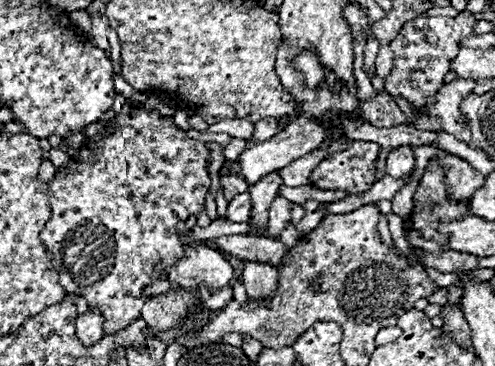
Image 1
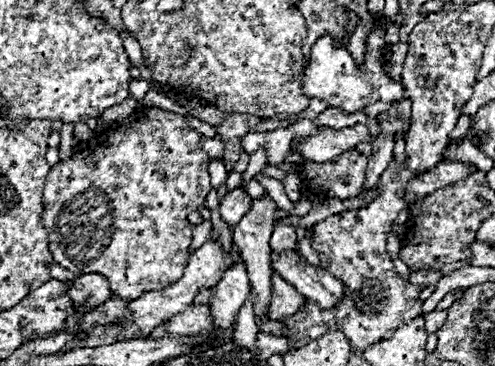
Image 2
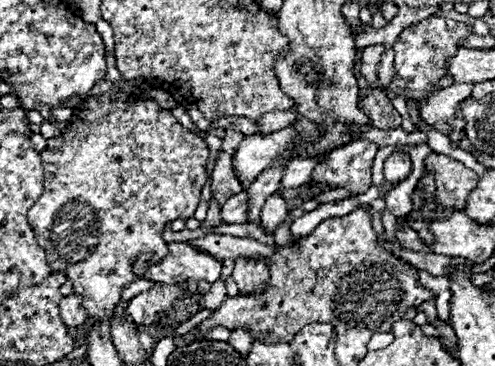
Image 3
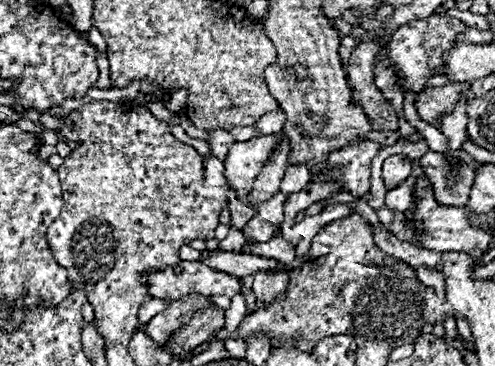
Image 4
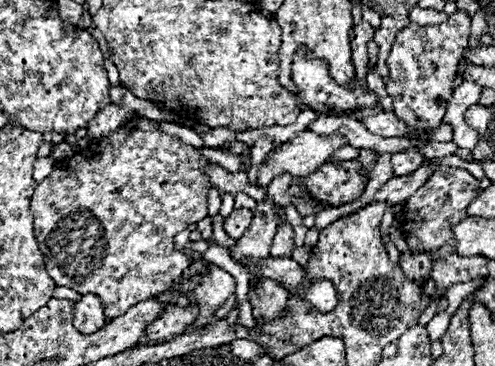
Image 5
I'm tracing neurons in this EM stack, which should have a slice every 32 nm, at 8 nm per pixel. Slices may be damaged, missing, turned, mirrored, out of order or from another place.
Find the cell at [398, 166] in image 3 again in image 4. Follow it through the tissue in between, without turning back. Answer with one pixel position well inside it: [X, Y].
[397, 169]

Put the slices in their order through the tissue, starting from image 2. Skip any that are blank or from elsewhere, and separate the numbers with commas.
2, 5, 1, 3, 4

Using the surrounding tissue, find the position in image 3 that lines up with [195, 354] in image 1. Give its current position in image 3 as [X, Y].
[185, 351]

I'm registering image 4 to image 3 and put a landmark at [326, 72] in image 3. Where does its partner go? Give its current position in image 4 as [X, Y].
[312, 74]

